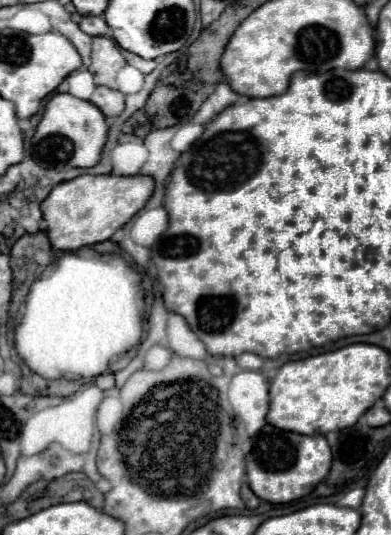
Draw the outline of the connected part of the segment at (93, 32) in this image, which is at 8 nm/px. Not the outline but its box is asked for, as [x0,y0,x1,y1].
[80,16,108,36]

